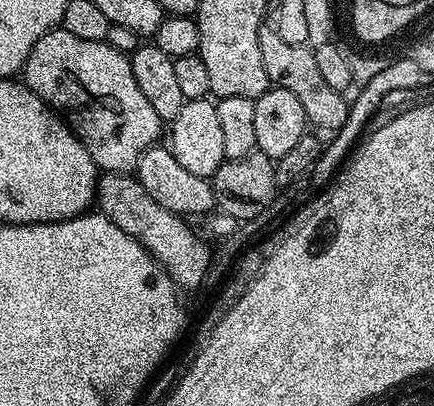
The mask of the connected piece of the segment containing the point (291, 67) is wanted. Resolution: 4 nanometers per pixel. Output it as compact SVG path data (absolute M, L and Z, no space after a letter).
M272 26L261 28L258 46L262 49L262 66L266 66L269 81L282 90L290 90L290 94L302 102L302 110L308 116L309 125L329 128L329 133L335 134L346 122L350 100L345 93L334 90L334 86L328 85L322 78L315 51L286 42L286 38L282 38Z

